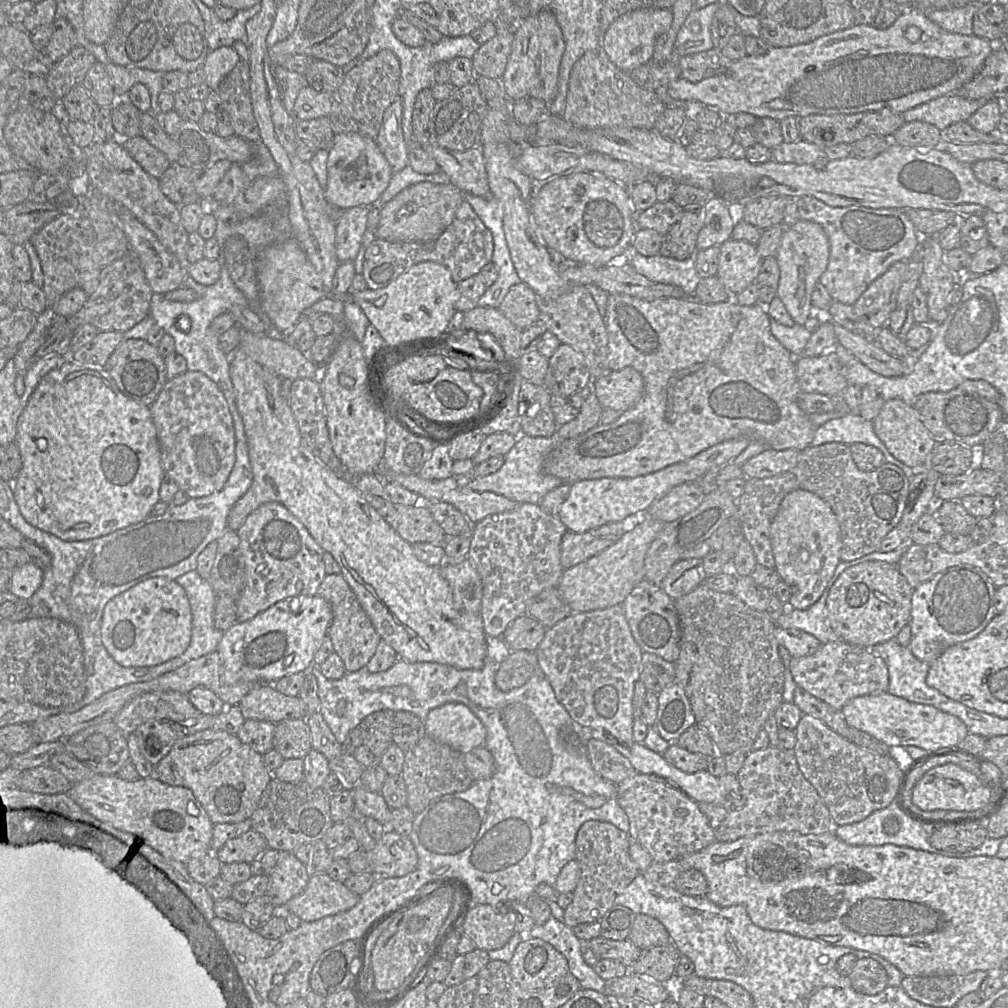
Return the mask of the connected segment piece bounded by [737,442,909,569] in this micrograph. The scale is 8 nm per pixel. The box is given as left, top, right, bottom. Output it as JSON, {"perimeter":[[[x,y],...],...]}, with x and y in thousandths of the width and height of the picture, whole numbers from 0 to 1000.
{"perimeter":[[[819,439],[793,448],[790,461],[781,468],[758,475],[740,475],[738,488],[731,496],[732,515],[751,559],[769,564],[764,523],[777,495],[789,486],[800,486],[824,503],[834,525],[834,557],[844,558],[873,546],[878,532],[895,516],[901,485],[902,475],[892,463],[877,458],[869,466],[858,468],[848,460],[841,441]]]}

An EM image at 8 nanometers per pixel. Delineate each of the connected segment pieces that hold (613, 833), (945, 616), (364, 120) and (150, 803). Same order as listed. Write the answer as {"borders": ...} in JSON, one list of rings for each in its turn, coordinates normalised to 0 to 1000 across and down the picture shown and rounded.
{"borders":[[[[594,813],[579,815],[572,824],[570,831],[571,853],[575,859],[575,871],[569,882],[568,892],[560,903],[560,916],[568,921],[577,916],[595,915],[597,910],[610,897],[610,892],[635,866],[632,857],[624,847],[625,830],[608,817]]],[[[947,562],[914,579],[906,586],[902,620],[902,644],[912,655],[924,659],[940,643],[971,630],[988,611],[985,580],[972,564]]],[[[379,49],[356,62],[341,73],[340,81],[329,95],[329,108],[326,114],[332,134],[354,132],[374,141],[381,113],[395,96],[397,63],[392,54]]],[[[96,768],[72,777],[67,788],[97,813],[139,830],[169,852],[186,856],[190,850],[209,844],[212,817],[185,781],[164,778],[155,770],[127,775],[116,769]]]]}

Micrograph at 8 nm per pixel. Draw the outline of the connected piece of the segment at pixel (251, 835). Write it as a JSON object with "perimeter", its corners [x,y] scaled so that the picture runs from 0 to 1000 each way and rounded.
{"perimeter":[[[248,822],[244,826],[226,833],[218,842],[210,844],[220,857],[231,855],[250,856],[266,842],[262,829]]]}

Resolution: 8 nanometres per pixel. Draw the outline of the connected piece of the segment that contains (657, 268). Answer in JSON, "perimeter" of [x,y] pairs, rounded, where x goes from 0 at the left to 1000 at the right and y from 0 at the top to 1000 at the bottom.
{"perimeter":[[[625,250],[622,259],[633,272],[648,280],[674,285],[683,294],[688,294],[695,276],[689,265],[689,254],[674,259],[656,253],[640,255]]]}

